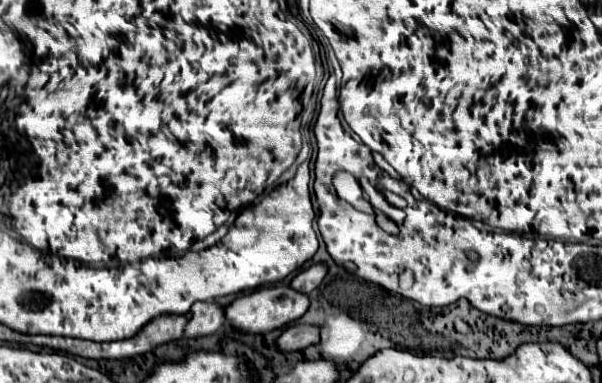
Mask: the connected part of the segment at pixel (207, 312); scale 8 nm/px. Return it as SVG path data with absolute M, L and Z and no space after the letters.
M199 302L191 306L191 312L185 316L187 338L199 338L215 334L225 324L223 306L215 302Z

